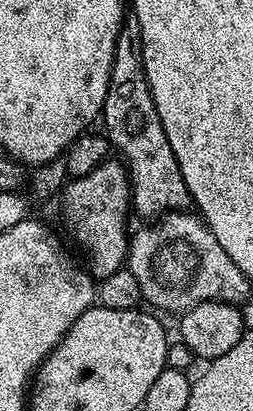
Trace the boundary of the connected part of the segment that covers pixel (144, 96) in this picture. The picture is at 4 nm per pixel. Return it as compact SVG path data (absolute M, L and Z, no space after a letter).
M133 17L123 18L122 28L116 37L100 123L106 126L104 134L110 140L111 148L122 154L121 162L130 176L132 207L143 215L143 220L150 221L171 211L186 211L191 206L188 185L184 185L176 153L172 153L172 145L168 145L168 133L164 133L164 125L160 125L156 105L150 96L142 60L140 25Z

